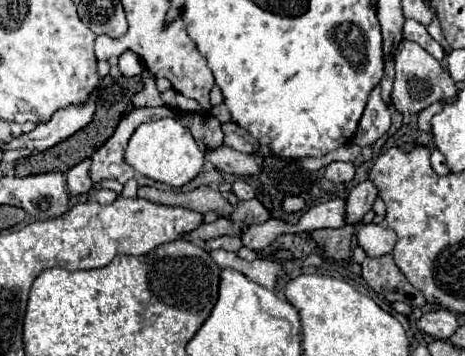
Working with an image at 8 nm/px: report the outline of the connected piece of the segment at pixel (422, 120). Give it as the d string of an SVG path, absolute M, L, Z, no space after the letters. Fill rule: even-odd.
M434 102L434 104L430 104L428 108L424 108L424 112L420 112L420 116L418 116L418 128L420 128L422 132L430 132L430 118L432 118L438 110L442 110L442 102Z

